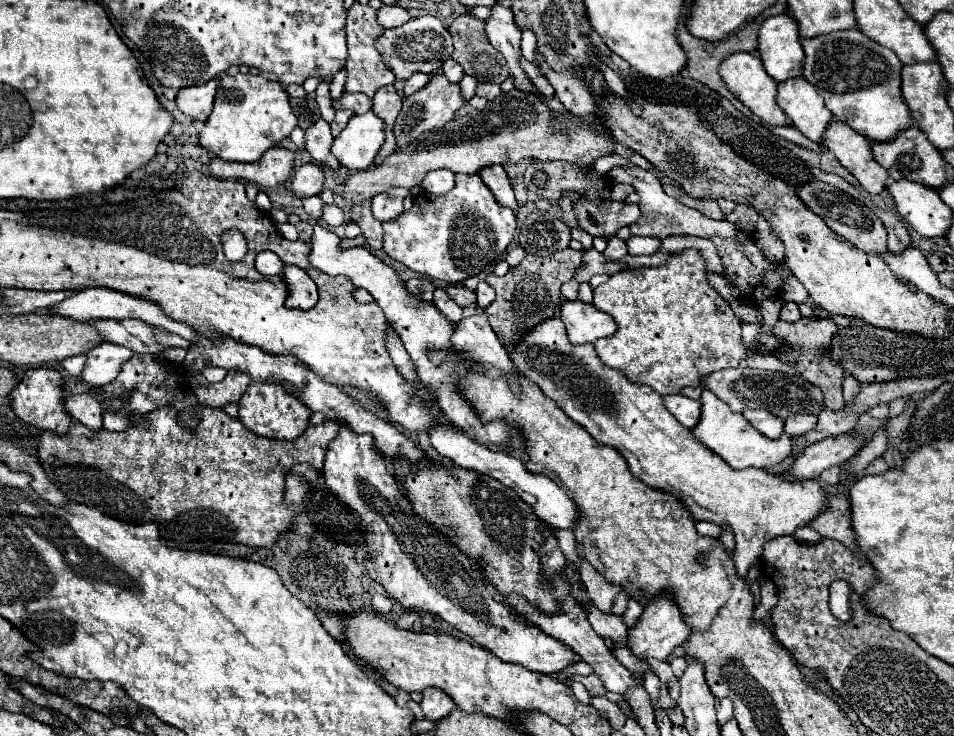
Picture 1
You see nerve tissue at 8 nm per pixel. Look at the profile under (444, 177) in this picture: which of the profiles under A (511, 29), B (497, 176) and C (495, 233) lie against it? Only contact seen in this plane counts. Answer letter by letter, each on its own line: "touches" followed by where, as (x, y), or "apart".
A: apart
B: apart
C: touches (443, 193)

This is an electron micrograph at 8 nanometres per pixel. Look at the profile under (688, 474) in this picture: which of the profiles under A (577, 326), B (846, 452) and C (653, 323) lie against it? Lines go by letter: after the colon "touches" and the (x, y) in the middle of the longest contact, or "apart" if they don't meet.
A: touches (568, 336)
B: touches (803, 480)
C: touches (624, 374)

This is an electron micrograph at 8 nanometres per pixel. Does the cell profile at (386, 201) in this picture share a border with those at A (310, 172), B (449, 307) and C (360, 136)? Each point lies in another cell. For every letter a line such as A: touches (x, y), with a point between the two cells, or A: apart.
A: apart
B: apart
C: apart

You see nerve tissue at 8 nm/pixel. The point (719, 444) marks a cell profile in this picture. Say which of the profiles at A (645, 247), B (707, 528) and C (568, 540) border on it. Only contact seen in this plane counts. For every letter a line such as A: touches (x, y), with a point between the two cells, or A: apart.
A: apart
B: apart
C: apart

